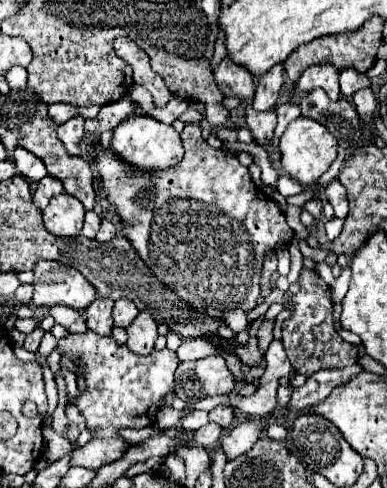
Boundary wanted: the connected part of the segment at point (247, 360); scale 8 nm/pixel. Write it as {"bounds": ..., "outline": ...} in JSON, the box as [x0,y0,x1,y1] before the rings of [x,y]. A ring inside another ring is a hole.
{"bounds":[237,318,263,366],"outline":[[[259,318],[259,320],[255,320],[253,322],[253,326],[251,326],[251,338],[249,338],[249,342],[245,344],[245,346],[237,346],[237,354],[239,354],[239,358],[241,358],[241,362],[245,364],[245,366],[259,366],[259,362],[263,360],[263,354],[259,352],[259,348],[257,348],[257,328],[259,328],[259,324],[263,322],[263,318]]]}

